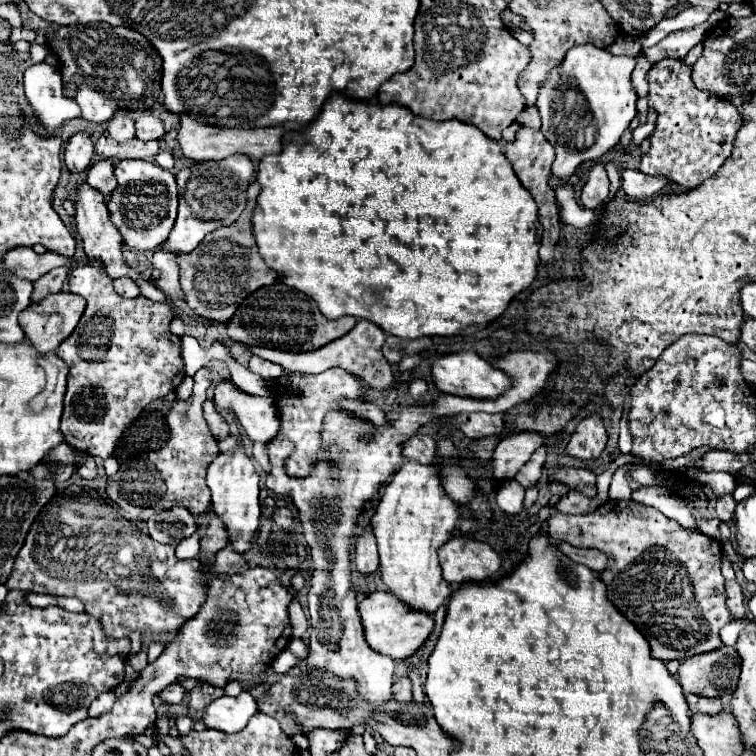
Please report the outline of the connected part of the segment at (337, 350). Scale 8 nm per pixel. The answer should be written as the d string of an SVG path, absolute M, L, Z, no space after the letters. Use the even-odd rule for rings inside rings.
M359 320L357 326L353 328L353 332L349 332L347 336L343 336L339 340L329 342L325 348L317 348L311 352L285 352L285 350L275 350L275 348L249 348L249 350L259 358L265 358L269 362L283 366L287 372L319 374L333 366L339 366L339 368L359 376L363 382L367 382L367 386L375 388L375 390L387 390L387 388L395 386L395 376L393 376L391 366L387 364L387 360L381 354L383 342L385 342L385 332L379 326L369 324L369 320Z

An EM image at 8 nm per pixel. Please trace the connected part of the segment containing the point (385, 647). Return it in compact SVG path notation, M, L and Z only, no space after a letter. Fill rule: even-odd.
M373 592L359 604L359 614L365 626L365 640L369 646L385 656L391 656L393 660L405 660L413 656L425 640L431 636L433 630L433 616L427 612L413 612L413 608L405 608L397 596L391 592Z

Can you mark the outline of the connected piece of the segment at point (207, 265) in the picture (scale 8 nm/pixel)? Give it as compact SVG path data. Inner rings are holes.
M253 180L247 190L247 208L235 224L207 234L205 240L193 252L177 254L183 300L201 318L227 324L233 318L233 310L241 304L241 300L245 300L245 296L249 296L251 292L263 286L271 286L277 282L277 272L269 268L263 262L263 258L257 254L257 244L251 230L253 228L251 218L257 206L259 192L261 186ZM217 304L225 304L225 306L217 306Z

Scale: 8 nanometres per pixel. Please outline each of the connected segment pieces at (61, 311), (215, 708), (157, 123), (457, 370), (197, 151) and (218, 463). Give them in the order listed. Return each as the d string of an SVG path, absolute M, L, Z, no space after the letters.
M59 292L53 296L43 298L41 302L33 302L31 306L27 306L21 316L19 316L19 324L27 336L27 340L39 350L39 352L55 352L59 348L59 344L71 336L71 332L75 330L75 326L79 324L81 316L85 310L85 300L77 294L71 292Z
M241 692L239 696L223 696L213 700L201 714L201 722L205 728L233 734L241 732L253 714L257 714L255 698L249 692Z
M143 114L143 116L139 116L137 120L135 120L135 128L137 128L137 138L139 140L159 140L163 134L165 134L165 130L163 130L163 122L157 118L157 116L153 116L153 114Z
M453 352L453 354L437 358L431 364L431 378L433 378L433 384L441 392L453 394L453 396L463 396L463 398L493 400L499 394L503 394L505 388L509 388L509 378L503 372L491 368L491 364L485 362L483 358L479 358L475 352Z
M183 114L179 118L179 136L177 142L183 150L183 156L193 160L193 162L207 162L207 160L221 160L233 154L245 154L251 156L253 160L261 160L267 154L277 154L281 152L281 140L287 132L283 126L275 128L221 128L221 126L211 126L211 124L201 124L199 120L189 118Z
M235 446L227 452L219 452L207 470L207 486L211 490L213 512L225 522L231 546L235 552L243 554L253 544L253 534L259 528L261 508L259 508L259 474L253 466L253 460L247 456L243 446Z

